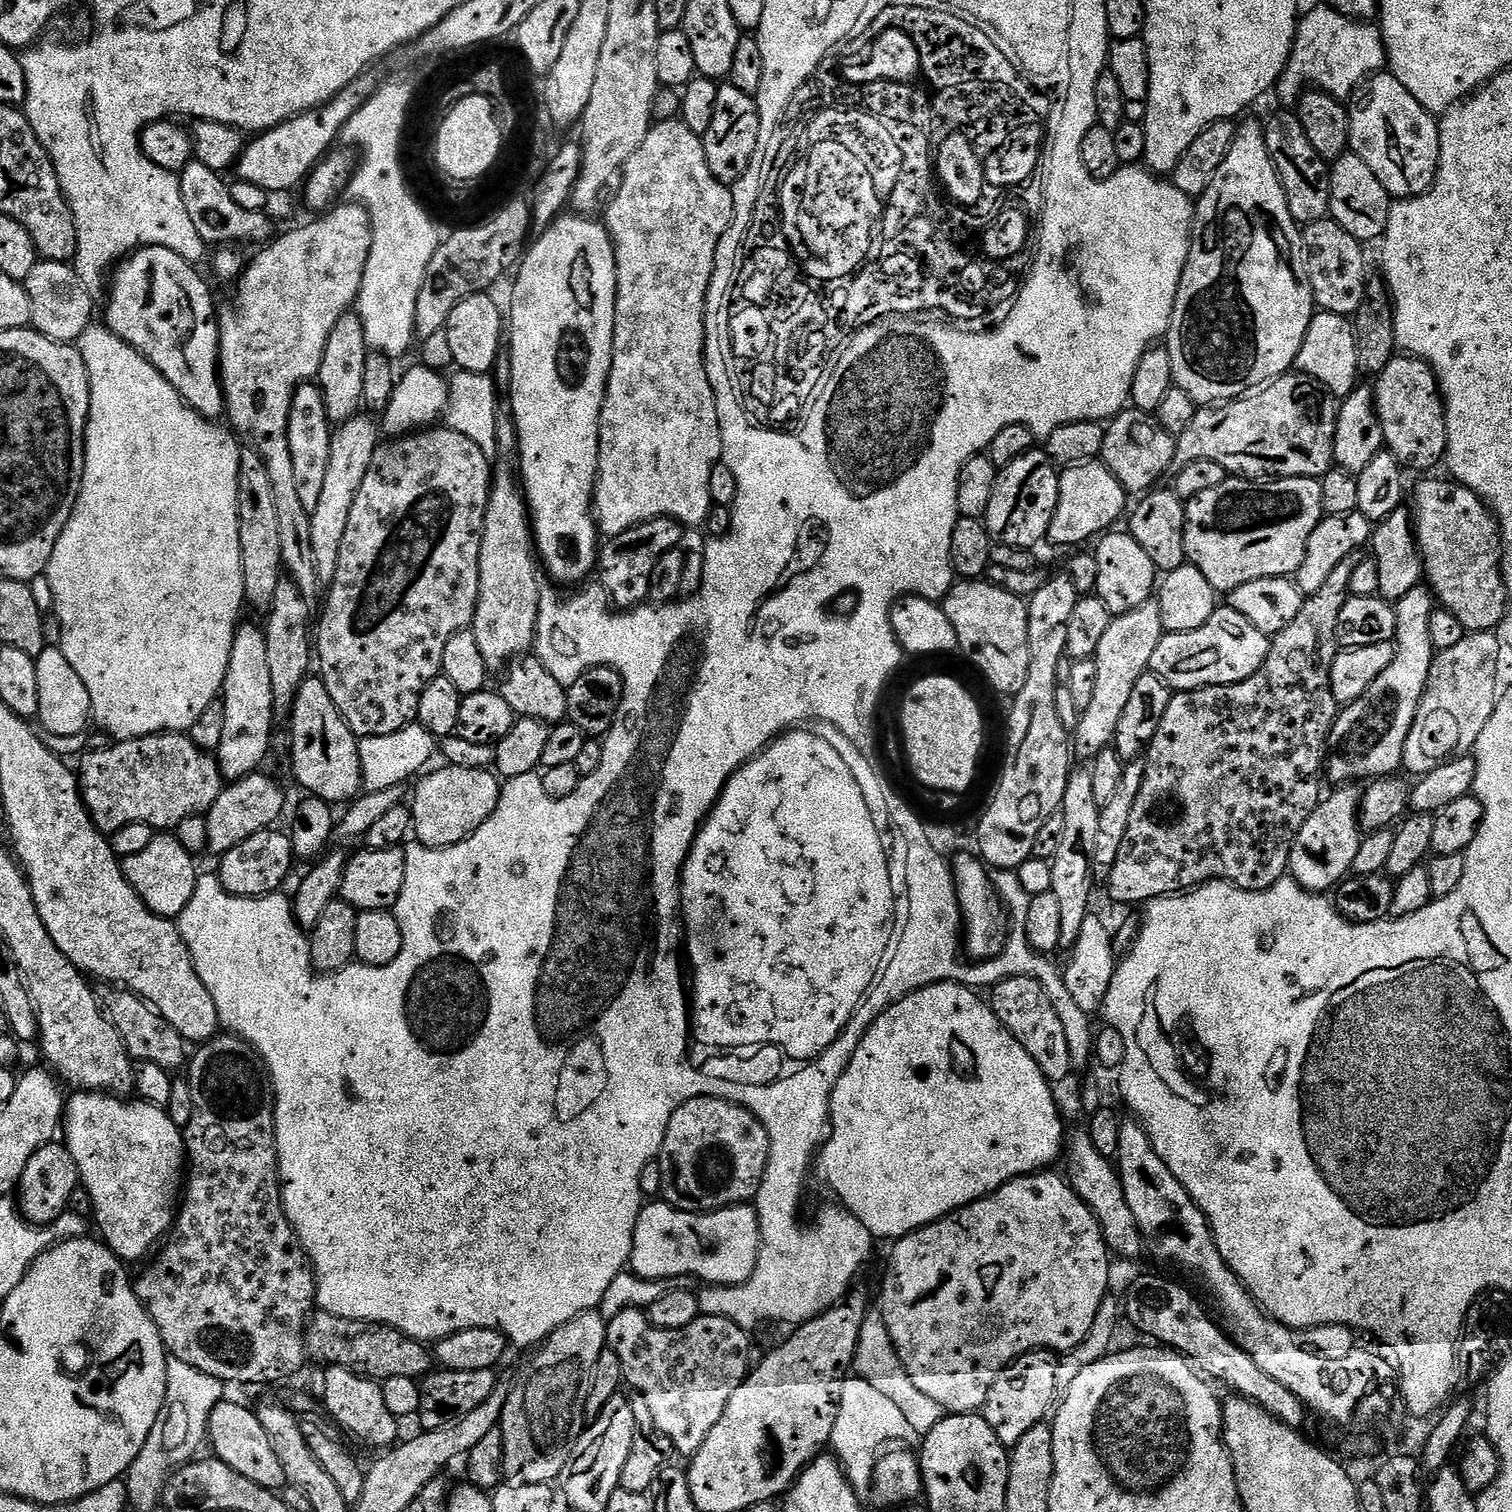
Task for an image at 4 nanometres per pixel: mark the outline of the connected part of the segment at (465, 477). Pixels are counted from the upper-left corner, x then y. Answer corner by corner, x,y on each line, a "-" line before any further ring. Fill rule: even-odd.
429,426
407,436
392,438
381,443
380,449
374,454
374,459
370,461
370,470
366,470
362,490
358,490
358,498
350,514
350,526
342,542
344,552
340,555
340,567
334,581
336,589
332,592
332,605
325,610
321,620
319,617
318,631
314,636
314,648
318,653
318,672
319,668
321,672
319,675
326,690
330,690
330,696
334,698
350,730
358,738
394,734
413,723
418,714
418,702
422,702
422,692
444,671
446,644
454,634
472,627
480,593
480,555
484,537
484,519
488,509
488,499
492,493
494,475
493,465
491,463
488,465
488,459
490,459
489,453
482,451
470,438
466,438
466,434
458,434
447,426

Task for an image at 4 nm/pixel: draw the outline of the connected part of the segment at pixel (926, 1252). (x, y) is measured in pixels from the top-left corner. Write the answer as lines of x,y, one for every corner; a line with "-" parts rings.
1041,1170
1032,1172
1028,1176
1016,1176
1009,1184
1004,1184
989,1196
983,1196
952,1212
949,1216
935,1220
924,1228
901,1236
891,1245
892,1257
888,1260
888,1269
884,1272
884,1285
880,1288
880,1308
878,1315
886,1322
886,1330
890,1334
892,1344
896,1348
898,1358
910,1374
910,1382
918,1386
924,1394
934,1398
944,1407
948,1414
976,1414
983,1409
986,1398
990,1394
990,1386
1014,1363
1019,1356
1027,1352
1047,1350
1057,1354
1067,1354
1076,1348
1090,1334
1090,1326
1094,1326
1094,1318
1098,1318
1098,1310
1102,1306
1105,1296
1109,1295
1108,1288
1108,1256
1110,1249
1104,1241
1100,1223
1096,1215
1089,1210
1086,1202
1072,1188
1071,1183
1056,1170

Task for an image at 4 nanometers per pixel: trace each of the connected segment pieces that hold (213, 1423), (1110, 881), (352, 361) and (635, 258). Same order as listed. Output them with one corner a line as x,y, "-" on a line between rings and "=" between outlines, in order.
231,1398
221,1400
210,1414
208,1440
210,1448
212,1444
213,1450
216,1451
213,1452
215,1459
226,1462
230,1470
238,1470
242,1478
250,1478
250,1482
273,1490
283,1489
288,1484
286,1470
282,1468
282,1462
278,1460
278,1454
274,1452
274,1446
262,1422
251,1407
243,1408
242,1405
235,1404
=
1355,552
1355,553
1354,553
1354,554
1350,554
1350,555
1349,555
1349,556
1347,556
1347,557
1346,557
1346,558
1342,558
1342,562
1338,562
1338,566
1337,566
1337,567
1336,567
1336,568
1335,568
1335,569
1334,569
1334,574
1330,574
1330,578
1329,578
1329,579
1328,579
1328,581
1327,581
1327,582
1326,582
1326,586
1322,586
1322,590
1318,590
1318,591
1317,591
1317,592
1314,592
1314,593
1311,593
1311,595
1309,595
1309,596
1308,596
1308,597
1307,597
1307,599
1305,599
1305,601
1304,601
1304,605
1303,605
1303,606
1302,606
1302,610
1301,610
1301,611
1300,611
1300,613
1299,613
1299,614
1298,614
1298,618
1294,618
1294,622
1290,622
1290,626
1286,626
1286,630
1282,630
1282,631
1281,631
1281,632
1279,632
1279,633
1278,633
1278,635
1277,635
1277,636
1273,636
1273,637
1271,637
1271,640
1270,640
1270,647
1269,647
1269,650
1268,650
1268,657
1267,657
1267,658
1266,658
1266,662
1262,662
1262,666
1261,666
1261,667
1260,667
1260,669
1259,669
1259,670
1257,670
1257,671
1256,671
1256,673
1255,673
1255,674
1254,674
1254,675
1253,675
1253,676
1251,676
1251,677
1250,677
1250,678
1246,678
1246,679
1245,679
1245,680
1243,680
1243,681
1242,681
1242,682
1238,682
1238,683
1237,683
1237,684
1215,684
1215,685
1214,685
1214,686
1210,686
1210,687
1209,687
1209,688
1198,688
1198,689
1196,689
1196,691
1195,691
1195,692
1176,692
1176,693
1175,693
1175,695
1173,695
1173,698
1172,698
1172,701
1171,701
1171,702
1170,702
1170,706
1166,706
1166,714
1162,714
1162,723
1161,723
1161,724
1160,724
1160,725
1158,725
1158,734
1154,734
1154,738
1153,738
1153,739
1152,739
1152,742
1151,742
1151,744
1149,744
1149,745
1148,745
1148,747
1147,747
1147,749
1146,749
1146,763
1147,763
1147,765
1148,765
1148,769
1147,769
1147,770
1146,770
1146,774
1145,774
1145,775
1144,775
1144,781
1143,781
1143,782
1142,782
1142,790
1141,790
1141,791
1140,791
1140,793
1139,793
1139,794
1138,794
1138,802
1134,802
1134,811
1133,811
1133,812
1131,812
1131,814
1130,814
1130,826
1129,826
1129,827
1128,827
1128,829
1127,829
1127,830
1126,830
1126,838
1125,838
1125,839
1124,839
1124,841
1123,841
1123,842
1122,842
1122,850
1121,850
1121,851
1120,851
1120,853
1119,853
1119,854
1118,854
1118,862
1117,862
1117,863
1116,863
1116,865
1115,865
1115,866
1114,866
1114,867
1113,867
1113,868
1112,868
1112,869
1111,869
1111,870
1110,870
1110,874
1109,874
1109,875
1108,875
1108,876
1107,876
1107,877
1106,877
1106,884
1108,884
1108,892
1109,892
1109,894
1110,894
1110,895
1112,895
1112,896
1113,896
1113,898
1114,898
1114,899
1116,899
1116,900
1117,900
1117,902
1118,902
1118,903
1120,903
1120,904
1140,904
1140,905
1139,905
1139,906
1144,906
1144,905
1147,905
1147,903
1148,903
1148,901
1149,901
1149,900
1156,900
1156,899
1158,899
1158,898
1159,898
1159,897
1160,897
1160,896
1170,896
1170,895
1173,895
1173,894
1183,894
1183,893
1185,893
1185,892
1187,892
1187,891
1189,891
1189,890
1191,890
1191,889
1194,889
1194,888
1199,888
1199,887
1200,887
1200,885
1202,885
1202,884
1210,884
1210,883
1212,883
1212,881
1213,881
1213,880
1226,880
1226,881
1228,881
1228,883
1229,883
1229,884
1237,884
1237,885
1238,885
1238,886
1239,886
1239,887
1240,887
1240,888
1245,888
1245,889
1246,889
1246,890
1250,890
1250,891
1251,891
1251,892
1261,892
1261,891
1262,891
1262,890
1266,890
1266,889
1267,889
1267,888
1269,888
1269,887
1270,887
1270,886
1274,886
1274,885
1275,885
1275,884
1277,884
1277,883
1278,883
1278,882
1279,882
1279,881
1280,881
1280,880
1282,880
1282,879
1285,879
1285,876
1286,876
1286,873
1287,873
1287,872
1288,872
1288,871
1289,871
1289,866
1288,866
1288,859
1289,859
1289,858
1290,858
1290,854
1291,854
1291,853
1292,853
1292,847
1293,847
1293,846
1294,846
1294,842
1295,842
1295,841
1296,841
1296,839
1297,839
1297,838
1298,838
1298,830
1302,830
1302,826
1303,826
1303,825
1304,825
1304,823
1305,823
1305,822
1306,822
1306,818
1310,818
1310,814
1314,814
1314,810
1315,810
1315,809
1316,809
1316,808
1317,808
1317,807
1318,807
1318,806
1319,806
1319,804
1320,804
1320,801
1321,801
1321,799
1322,799
1322,791
1321,791
1321,792
1320,792
1320,776
1321,776
1321,780
1322,780
1322,773
1323,773
1323,772
1324,772
1324,771
1325,771
1325,768
1326,768
1326,753
1327,753
1327,751
1328,751
1328,739
1329,739
1329,738
1330,738
1330,734
1331,734
1331,733
1332,733
1332,727
1333,727
1333,726
1334,726
1334,722
1335,722
1335,721
1336,721
1336,717
1337,717
1337,715
1338,715
1338,705
1337,705
1337,703
1336,703
1336,695
1335,695
1335,694
1334,694
1334,690
1333,690
1333,689
1332,689
1332,663
1333,663
1333,662
1334,662
1334,658
1335,658
1335,657
1336,657
1336,653
1337,653
1337,651
1338,651
1338,645
1337,645
1337,643
1336,643
1336,631
1337,631
1337,630
1338,630
1338,614
1342,614
1342,606
1346,606
1346,602
1347,602
1347,601
1348,601
1348,598
1349,598
1349,595
1350,595
1350,593
1349,593
1349,590
1348,590
1348,587
1349,587
1349,586
1350,586
1350,577
1351,577
1351,576
1352,576
1352,575
1353,575
1353,574
1354,574
1354,569
1355,569
1355,568
1357,568
1357,567
1358,567
1358,565
1360,565
1360,562
1361,562
1361,559
1362,559
1362,556
1361,556
1361,553
1360,553
1360,552
=
349,310
338,320
338,326
334,326
334,330
330,332
330,342
326,344
326,354
318,377
318,386
324,391
326,414
333,425
345,424
350,417
361,411
364,404
362,386
366,379
366,358
369,351
363,318
=
679,118
661,120
653,123
651,130
646,134
646,142
642,142
642,146
638,146
638,150
634,150
634,154
630,154
630,158
625,162
624,171
620,177
620,188
608,201
607,212
606,227
609,234
612,235
612,245
616,250
616,317
614,318
612,365
600,415
600,453
598,454
596,491
594,493
596,526
605,537
611,538
663,516
668,516
671,520
678,520
685,526
703,525
714,507
712,502
714,466
721,463
724,455
718,406
704,361
706,294
710,290
710,278
716,269
714,254
718,254
718,242
722,242
722,234
726,234
734,214
732,189
718,178
714,178
714,174
710,174
710,166
706,162
706,150
701,136
694,134
694,130
690,130
690,126
686,126

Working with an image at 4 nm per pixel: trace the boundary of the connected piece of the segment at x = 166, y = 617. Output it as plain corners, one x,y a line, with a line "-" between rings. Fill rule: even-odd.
93,323
85,330
78,341
80,352
84,355
84,361
88,366
88,377
92,382
92,401
90,402
90,414
88,415
88,429
86,430
85,446
84,446
84,477
82,478
82,486
78,494
78,502
72,511
70,522
66,522
66,526
62,530
62,534
58,538
58,542
54,546
54,554
48,563
48,571
46,573
46,581
52,587
52,596
56,599
56,616
60,619
60,628
64,631
64,641
62,647
66,658
74,670
78,670
78,676
82,678
82,682
86,682
86,690
90,690
90,698
92,699
92,711
94,713
94,724
100,728
105,728
117,741
121,740
137,740
143,736
158,736
162,732
183,732
187,733
198,722
198,718
202,718
202,714
208,707
214,703
221,695
224,687
224,679
228,673
230,666
230,650
234,646
234,638
236,637
236,629
241,623
240,611
246,608
244,598
244,570
242,568
242,546
240,545
240,454
242,445
235,440
237,437
233,435
227,427
219,428
215,419
203,416
196,412
187,404
176,392
175,386
159,372
159,370
144,357
138,348
132,348
121,336
116,335
111,328
103,323

